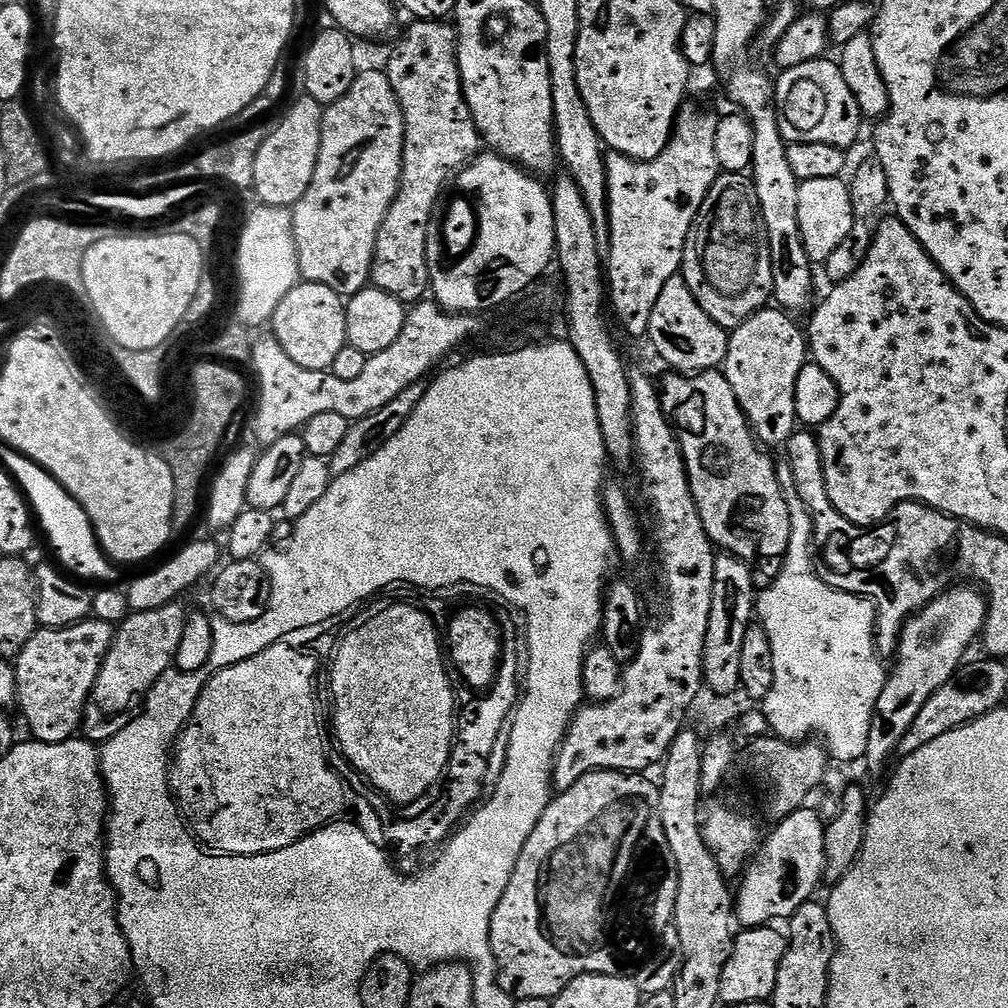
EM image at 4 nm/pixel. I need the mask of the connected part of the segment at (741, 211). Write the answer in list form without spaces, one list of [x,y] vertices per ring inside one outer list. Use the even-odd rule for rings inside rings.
[[[721,172],[706,194],[684,247],[682,275],[690,294],[725,330],[736,328],[773,299],[774,270],[756,185],[743,172]]]

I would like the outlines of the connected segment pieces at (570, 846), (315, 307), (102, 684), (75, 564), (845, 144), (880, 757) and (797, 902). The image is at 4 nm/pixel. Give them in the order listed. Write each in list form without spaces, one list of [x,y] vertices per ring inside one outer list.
[[[601,770],[591,772],[570,790],[553,795],[549,800],[542,818],[538,818],[538,826],[534,826],[534,834],[526,838],[526,846],[522,846],[522,854],[514,866],[514,874],[506,886],[506,894],[498,902],[490,922],[490,946],[496,959],[498,982],[502,990],[512,997],[513,1001],[522,998],[546,998],[552,1000],[559,992],[566,990],[570,982],[579,976],[602,974],[603,976],[635,977],[639,972],[644,952],[643,934],[644,920],[636,912],[644,912],[652,904],[652,895],[664,884],[664,875],[670,872],[670,857],[664,843],[666,834],[662,830],[662,814],[660,813],[660,790],[655,783],[647,780],[644,774],[629,774],[627,772],[609,772]]]
[[[297,283],[278,302],[278,310],[274,310],[270,321],[271,335],[302,366],[311,372],[328,372],[331,369],[334,357],[348,343],[346,338],[346,300],[339,296],[330,286],[321,284]]]
[[[177,602],[158,610],[132,612],[120,621],[84,708],[83,739],[103,742],[114,738],[118,730],[131,722],[133,713],[143,705],[162,674],[173,667],[186,619],[182,605]]]
[[[15,450],[9,451],[7,454],[9,455],[8,464],[6,464],[7,471],[11,473],[22,489],[39,527],[44,527],[44,532],[48,535],[48,540],[52,543],[57,558],[60,559],[58,561],[59,567],[65,573],[84,582],[89,582],[88,580],[112,582],[116,576],[115,570],[112,569],[114,567],[113,561],[109,559],[101,547],[96,531],[92,528],[92,523],[88,520],[83,506],[68,493],[67,489],[51,473],[45,471],[35,461]]]
[[[821,58],[814,62],[802,62],[802,66],[783,69],[780,81],[774,84],[776,117],[780,133],[788,144],[798,142],[826,142],[826,146],[838,146],[848,150],[860,136],[860,107],[842,78],[842,70],[835,59]]]
[[[949,586],[940,593],[936,599],[929,602],[929,604],[920,609],[919,612],[915,613],[907,622],[904,624],[904,628],[900,632],[900,639],[896,646],[896,654],[894,657],[894,663],[896,665],[893,668],[890,668],[890,671],[887,673],[886,679],[884,681],[884,689],[882,694],[878,698],[878,706],[874,710],[874,718],[870,722],[870,742],[866,746],[866,764],[869,764],[872,768],[880,768],[888,759],[891,758],[892,752],[894,753],[899,749],[902,738],[906,738],[906,734],[914,726],[914,718],[918,718],[918,714],[922,710],[922,706],[926,706],[926,702],[935,694],[940,687],[942,687],[947,680],[952,679],[956,675],[958,669],[965,663],[966,657],[964,655],[968,652],[968,647],[972,643],[977,643],[978,637],[983,633],[984,630],[984,621],[988,618],[988,601],[986,599],[985,593],[981,591],[979,587],[968,586],[972,588],[956,588],[960,586]]]
[[[805,806],[794,814],[783,817],[777,824],[780,825],[769,836],[767,833],[763,837],[762,843],[745,867],[739,881],[740,892],[738,888],[734,896],[734,916],[739,923],[741,920],[744,928],[763,928],[776,922],[772,920],[787,921],[798,910],[798,906],[802,906],[817,895],[816,887],[824,880],[825,821],[823,819],[820,821],[819,814],[812,806]]]

